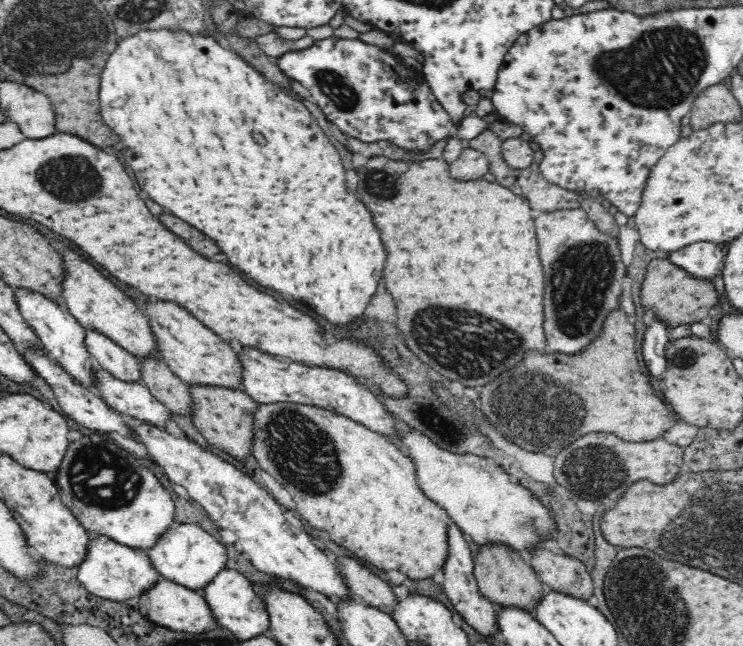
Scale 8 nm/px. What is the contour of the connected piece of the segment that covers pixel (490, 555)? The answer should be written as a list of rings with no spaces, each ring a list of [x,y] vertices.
[[[471,541],[469,543],[473,553],[473,575],[481,593],[496,606],[511,606],[534,613],[537,602],[547,589],[527,557],[502,543],[490,543],[483,547],[476,547]]]

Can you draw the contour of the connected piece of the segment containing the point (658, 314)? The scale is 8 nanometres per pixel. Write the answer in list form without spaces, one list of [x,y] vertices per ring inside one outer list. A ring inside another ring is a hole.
[[[669,258],[652,259],[647,265],[641,285],[641,304],[644,310],[652,308],[654,317],[662,319],[668,328],[680,324],[700,322],[712,315],[718,305],[718,292],[710,279],[696,278],[682,267],[676,266]]]

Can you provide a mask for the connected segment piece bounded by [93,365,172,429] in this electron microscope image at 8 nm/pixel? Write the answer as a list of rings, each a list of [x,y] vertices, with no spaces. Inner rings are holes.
[[[95,365],[93,386],[104,397],[105,403],[124,418],[150,423],[159,429],[165,429],[171,419],[167,408],[143,383],[122,381],[112,373]]]

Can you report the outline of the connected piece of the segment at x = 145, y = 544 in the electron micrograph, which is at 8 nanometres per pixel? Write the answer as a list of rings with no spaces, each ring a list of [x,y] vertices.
[[[96,432],[71,442],[56,476],[52,477],[62,502],[91,535],[108,537],[118,544],[146,551],[155,545],[166,529],[170,530],[169,526],[174,522],[175,502],[169,487],[163,485],[145,463],[118,446],[108,433]]]

